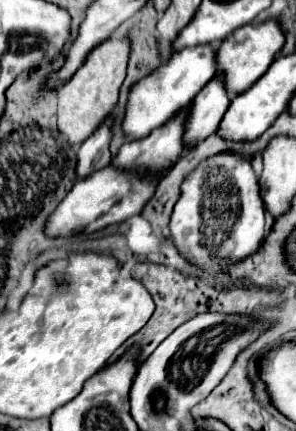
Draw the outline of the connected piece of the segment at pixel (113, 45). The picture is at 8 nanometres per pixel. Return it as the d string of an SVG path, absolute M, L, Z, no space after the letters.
M110 37L108 41L102 41L88 53L84 65L72 75L72 81L66 81L58 89L58 129L68 137L68 141L74 145L80 145L86 141L96 127L108 117L108 113L118 103L118 91L126 77L130 57L130 39L128 37Z

